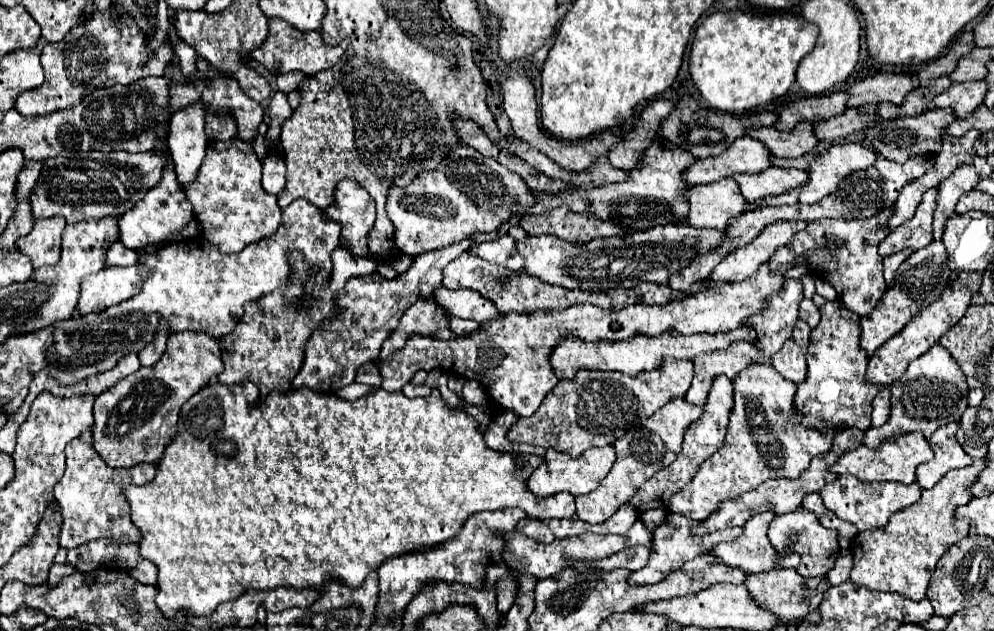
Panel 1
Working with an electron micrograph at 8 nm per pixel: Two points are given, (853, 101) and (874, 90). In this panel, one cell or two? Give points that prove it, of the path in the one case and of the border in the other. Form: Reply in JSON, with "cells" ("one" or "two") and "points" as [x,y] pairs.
{"cells":"one","points":[[864,96]]}

